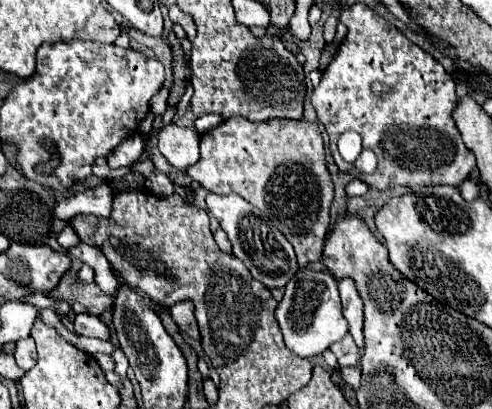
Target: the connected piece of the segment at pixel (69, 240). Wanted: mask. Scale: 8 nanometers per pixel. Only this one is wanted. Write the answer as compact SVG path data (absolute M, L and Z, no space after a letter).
M67 223L63 231L59 233L59 237L57 237L57 239L59 239L61 247L65 247L65 249L69 249L69 247L73 247L73 245L77 245L77 243L79 243L79 239L77 239L77 235L69 223Z

